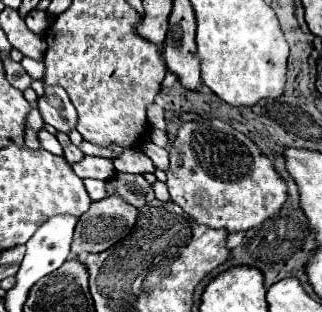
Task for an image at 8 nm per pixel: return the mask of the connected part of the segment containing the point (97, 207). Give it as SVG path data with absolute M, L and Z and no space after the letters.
M108 196L94 202L76 224L72 252L90 254L104 252L122 238L126 238L138 220L138 210L126 204L120 196Z

